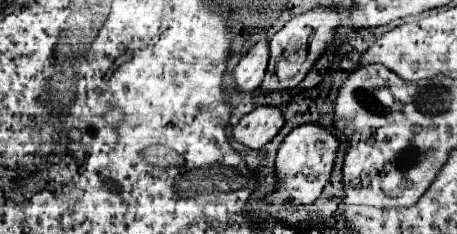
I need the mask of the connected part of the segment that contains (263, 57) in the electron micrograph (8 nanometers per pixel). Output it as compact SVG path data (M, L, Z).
M259 40L233 70L235 84L241 92L253 92L261 86L269 62L269 40Z

